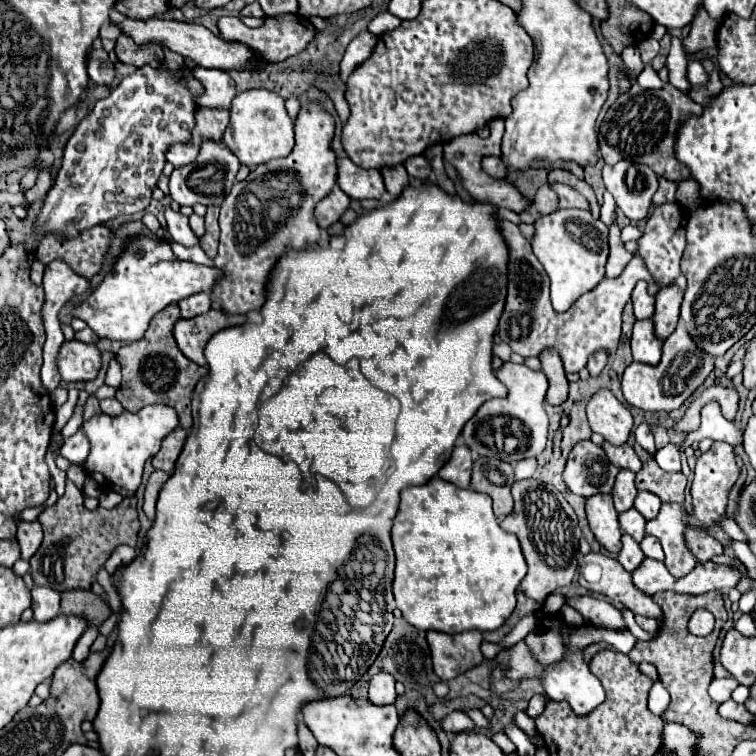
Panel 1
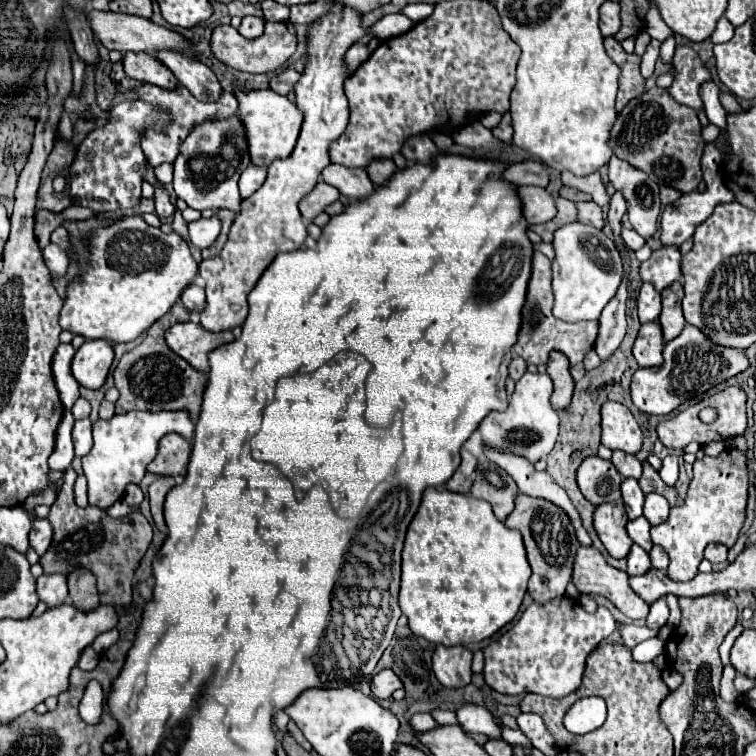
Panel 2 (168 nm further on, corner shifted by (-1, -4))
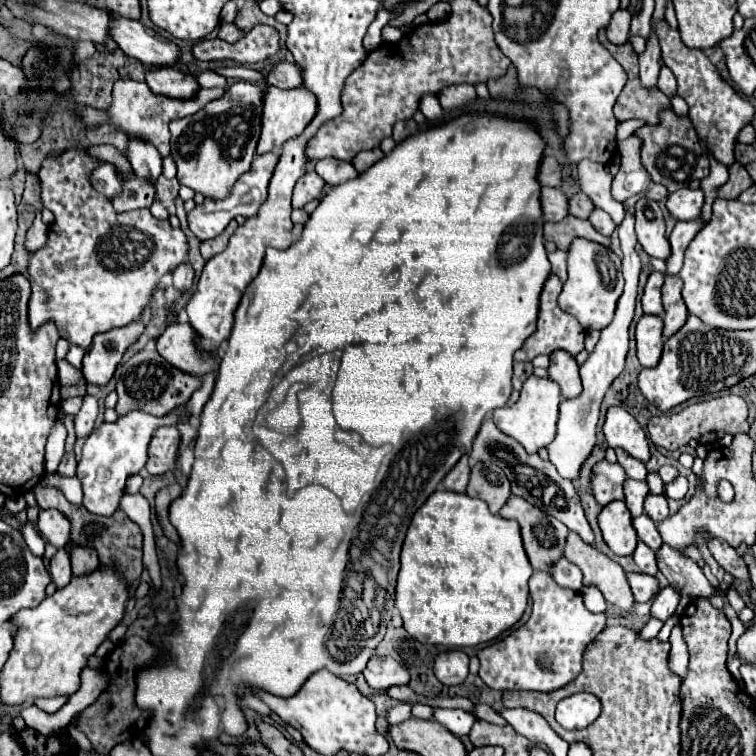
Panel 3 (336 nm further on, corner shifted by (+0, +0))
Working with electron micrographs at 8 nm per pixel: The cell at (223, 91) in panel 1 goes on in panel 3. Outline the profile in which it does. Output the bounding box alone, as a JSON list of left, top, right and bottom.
[107,10,179,66]

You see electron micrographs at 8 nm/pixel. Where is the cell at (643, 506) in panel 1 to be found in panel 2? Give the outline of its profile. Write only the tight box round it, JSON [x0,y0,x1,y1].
[644,494,670,526]

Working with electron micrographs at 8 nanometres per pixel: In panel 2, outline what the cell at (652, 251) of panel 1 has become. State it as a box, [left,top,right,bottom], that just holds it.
[660,146,734,246]

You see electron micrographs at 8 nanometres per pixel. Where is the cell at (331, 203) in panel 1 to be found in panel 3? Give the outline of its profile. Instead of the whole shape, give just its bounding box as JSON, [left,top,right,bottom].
[293,170,325,208]

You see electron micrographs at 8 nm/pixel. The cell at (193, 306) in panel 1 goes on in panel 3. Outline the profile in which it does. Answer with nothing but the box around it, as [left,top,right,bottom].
[171,262,195,292]

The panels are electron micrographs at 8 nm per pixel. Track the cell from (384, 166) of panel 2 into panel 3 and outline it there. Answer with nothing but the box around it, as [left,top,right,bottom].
[351,148,383,172]

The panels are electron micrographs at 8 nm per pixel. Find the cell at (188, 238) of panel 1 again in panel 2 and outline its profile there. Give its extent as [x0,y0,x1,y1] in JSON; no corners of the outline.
[154,184,176,220]

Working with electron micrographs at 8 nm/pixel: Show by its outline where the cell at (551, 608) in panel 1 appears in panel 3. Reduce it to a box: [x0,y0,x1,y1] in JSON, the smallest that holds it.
[551,556,583,590]

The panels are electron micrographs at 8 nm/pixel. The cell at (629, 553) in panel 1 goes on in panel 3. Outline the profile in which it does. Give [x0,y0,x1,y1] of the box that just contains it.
[633,542,659,576]

